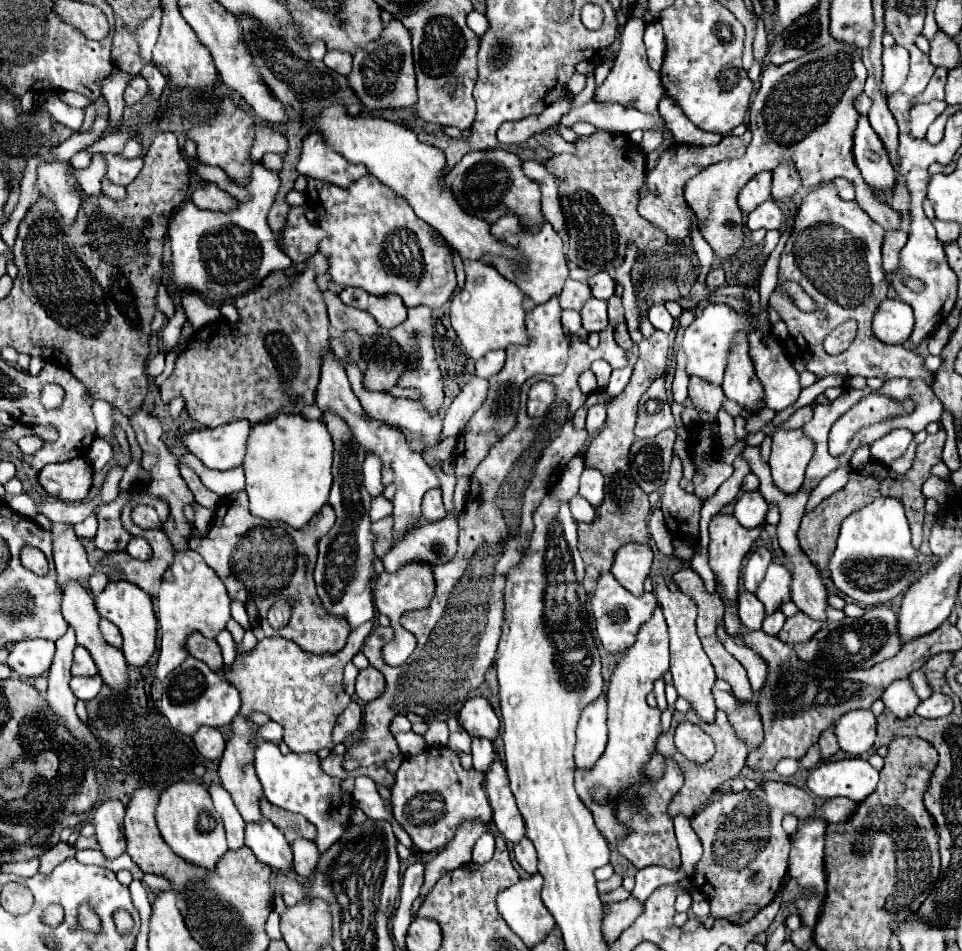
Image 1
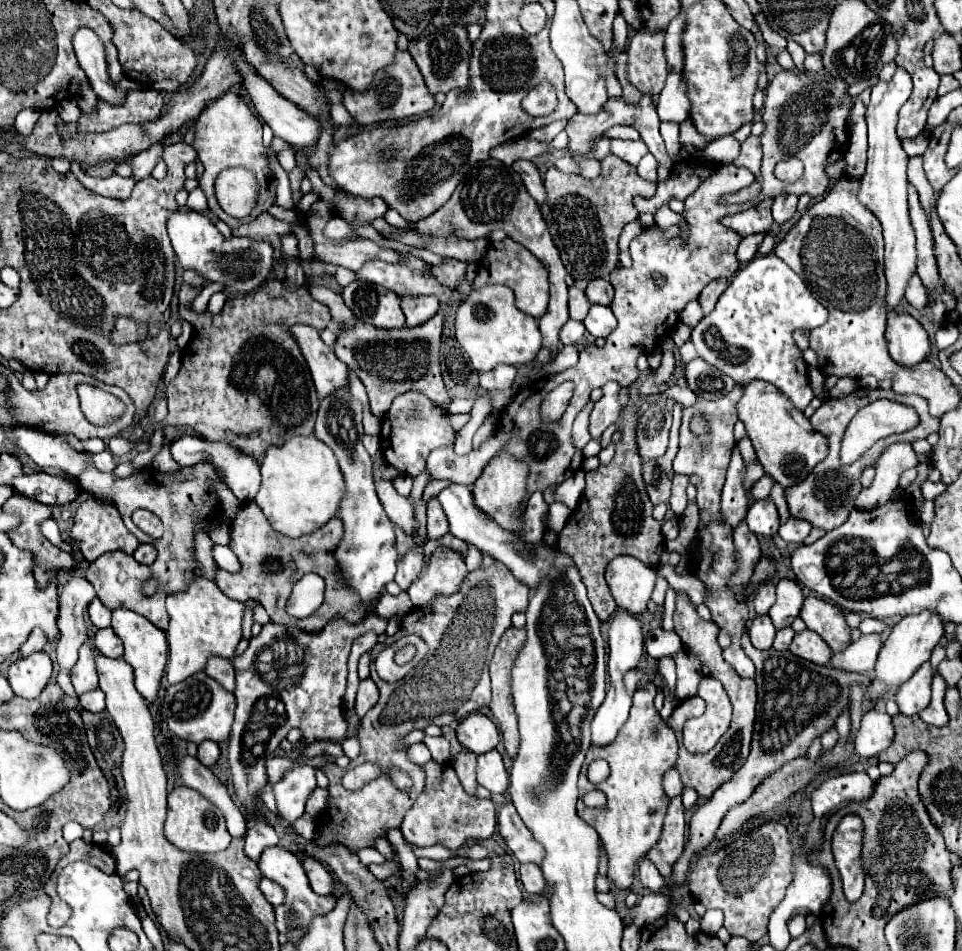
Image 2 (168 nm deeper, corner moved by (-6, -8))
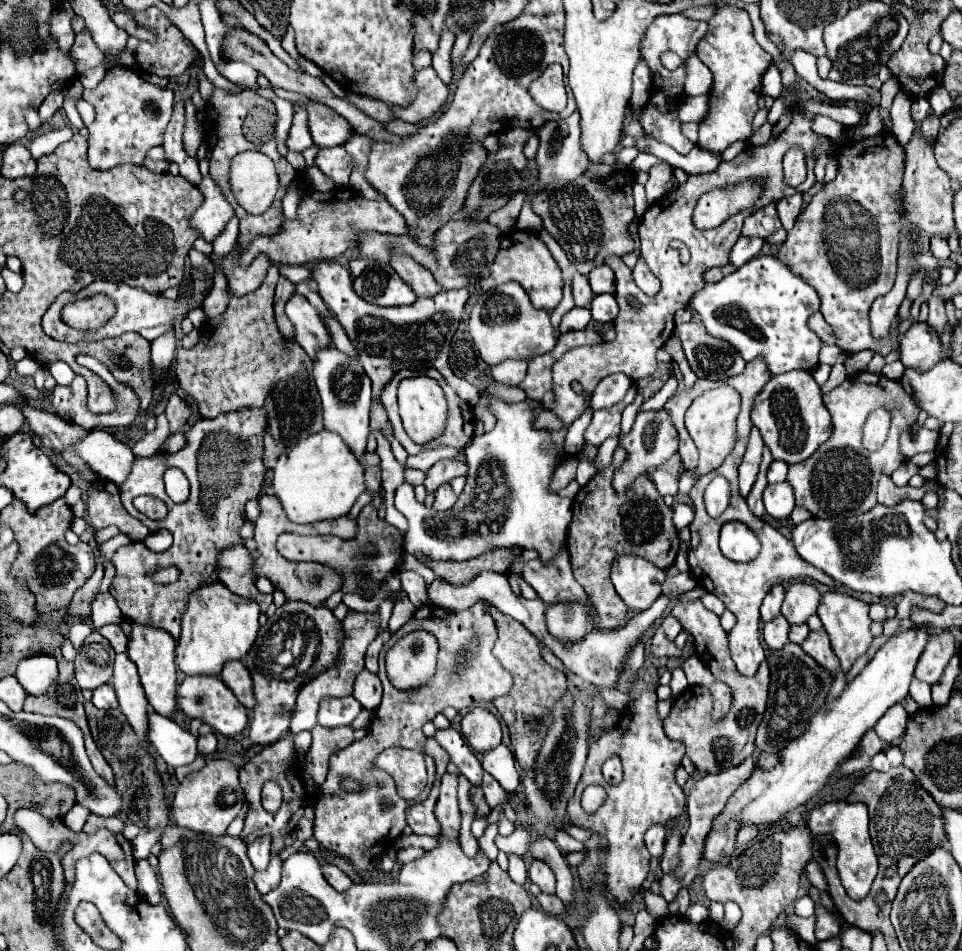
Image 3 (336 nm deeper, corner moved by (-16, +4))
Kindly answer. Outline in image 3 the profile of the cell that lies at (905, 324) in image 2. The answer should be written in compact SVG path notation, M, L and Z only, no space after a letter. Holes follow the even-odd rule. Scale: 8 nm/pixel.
M912 323L900 341L900 361L904 367L928 371L942 359L940 337L928 323Z

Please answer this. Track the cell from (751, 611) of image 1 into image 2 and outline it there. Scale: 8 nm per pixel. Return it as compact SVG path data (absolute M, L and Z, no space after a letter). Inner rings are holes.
M768 615L754 617L750 627L748 627L748 635L750 635L750 641L756 649L770 649L774 635L776 635L776 629L774 629Z

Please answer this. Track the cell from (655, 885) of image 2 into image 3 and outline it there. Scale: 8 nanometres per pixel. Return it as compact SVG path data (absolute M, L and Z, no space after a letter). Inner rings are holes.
M660 825L652 827L646 833L644 841L646 841L646 847L648 847L648 851L650 851L652 857L656 857L656 859L662 857L662 853L664 853L664 839L666 839L666 829L660 827Z

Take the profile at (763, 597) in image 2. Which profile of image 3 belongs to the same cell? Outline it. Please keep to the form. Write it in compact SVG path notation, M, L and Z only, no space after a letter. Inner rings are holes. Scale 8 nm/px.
M774 585L774 587L770 589L770 593L764 597L764 603L762 603L762 609L760 609L762 621L774 619L776 613L780 613L782 599L784 599L784 587L782 587L782 585Z

